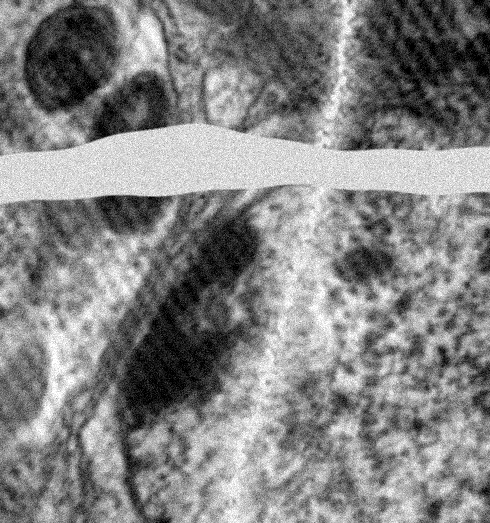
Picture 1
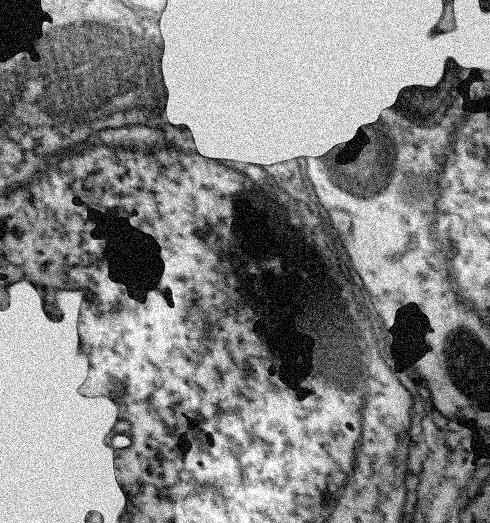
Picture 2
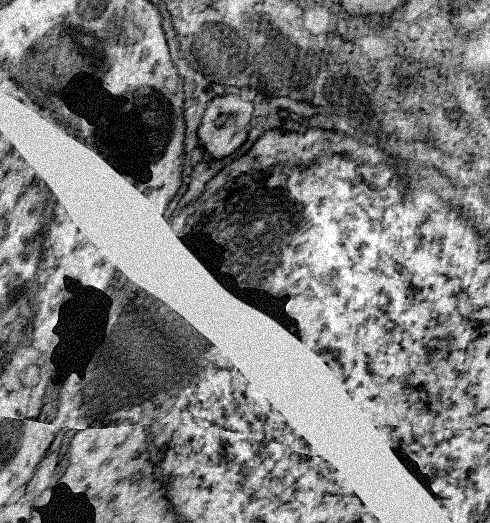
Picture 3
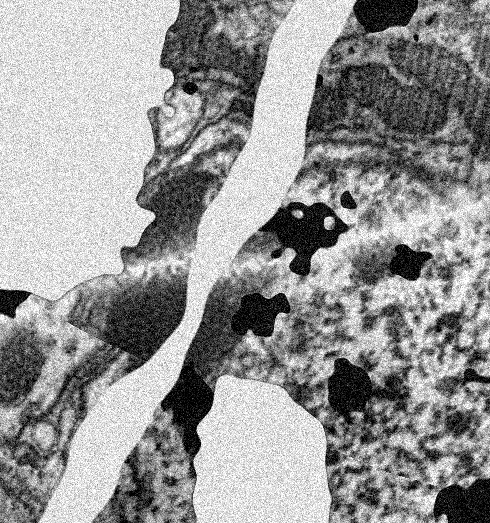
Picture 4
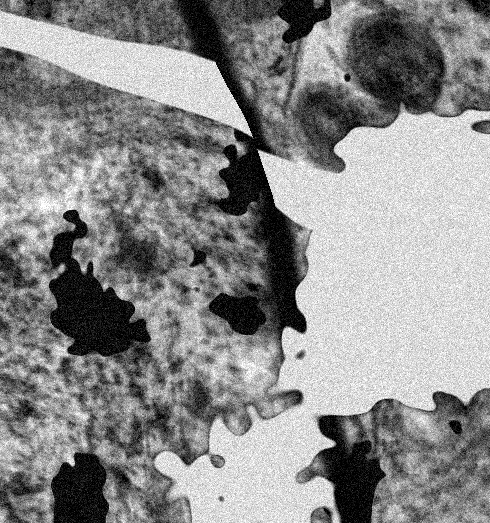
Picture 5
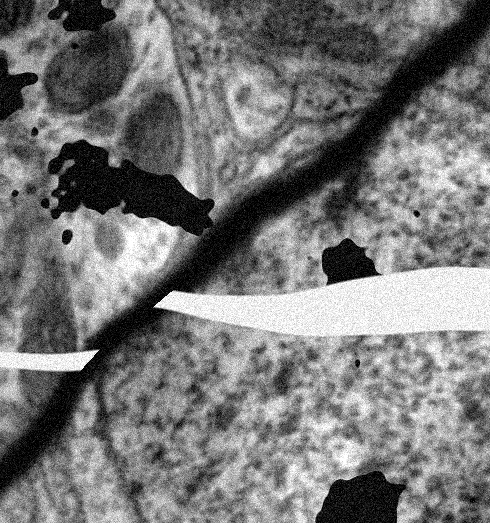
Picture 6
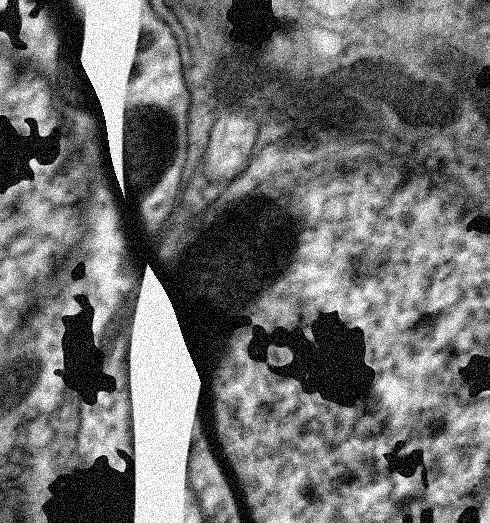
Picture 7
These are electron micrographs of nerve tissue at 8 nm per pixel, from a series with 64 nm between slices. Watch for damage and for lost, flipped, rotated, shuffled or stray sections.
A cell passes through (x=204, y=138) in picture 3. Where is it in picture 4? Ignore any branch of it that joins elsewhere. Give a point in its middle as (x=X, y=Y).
(x=180, y=109)

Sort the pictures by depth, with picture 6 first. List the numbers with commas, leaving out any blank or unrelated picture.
6, 5, 1, 2, 4, 7, 3

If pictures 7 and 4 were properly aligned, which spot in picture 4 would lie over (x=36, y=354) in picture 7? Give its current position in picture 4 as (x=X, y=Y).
(x=34, y=349)

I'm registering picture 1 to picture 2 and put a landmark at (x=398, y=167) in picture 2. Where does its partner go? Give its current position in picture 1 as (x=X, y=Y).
(x=90, y=203)

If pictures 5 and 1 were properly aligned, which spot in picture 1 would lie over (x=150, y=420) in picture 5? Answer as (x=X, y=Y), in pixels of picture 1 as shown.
(x=352, y=406)

